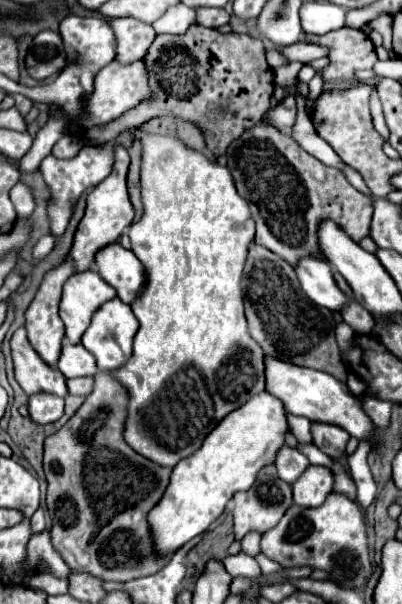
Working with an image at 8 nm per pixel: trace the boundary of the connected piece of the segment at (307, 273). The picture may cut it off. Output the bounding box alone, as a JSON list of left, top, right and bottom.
[294,257,350,313]

